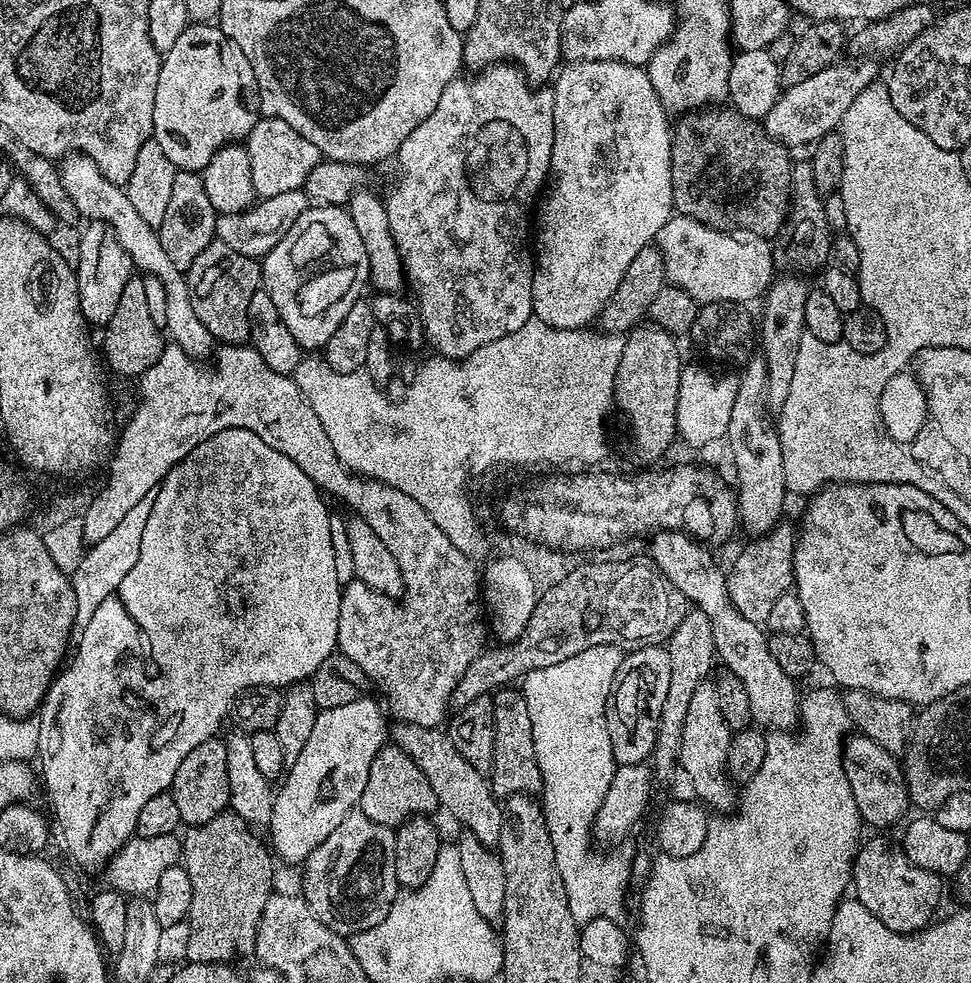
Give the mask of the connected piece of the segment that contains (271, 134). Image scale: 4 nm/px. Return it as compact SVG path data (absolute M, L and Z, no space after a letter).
M273 116L257 119L246 137L246 147L250 154L250 178L254 178L254 190L260 198L303 189L310 170L314 170L322 159L314 142L302 138L290 122L282 122Z

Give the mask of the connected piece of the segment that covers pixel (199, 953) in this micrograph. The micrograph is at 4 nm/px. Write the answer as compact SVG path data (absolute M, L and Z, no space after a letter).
M231 810L219 812L210 822L187 831L182 836L182 867L190 874L194 894L187 919L192 933L184 960L189 964L232 962L239 952L253 951L266 902L274 895L273 853L252 833L253 825Z

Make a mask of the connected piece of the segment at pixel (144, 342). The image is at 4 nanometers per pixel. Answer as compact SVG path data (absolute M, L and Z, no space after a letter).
M133 274L126 282L126 290L122 290L122 298L118 298L114 318L110 318L110 322L103 332L103 359L106 361L107 367L111 371L113 368L118 375L139 378L146 369L154 366L154 362L158 362L158 358L166 346L166 336L161 325L156 324L154 317L150 315L146 299L146 286L139 275Z

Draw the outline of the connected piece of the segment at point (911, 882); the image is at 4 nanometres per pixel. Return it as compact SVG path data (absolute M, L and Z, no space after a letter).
M876 834L873 840L865 839L856 849L850 881L855 899L866 906L866 910L870 910L870 914L874 914L874 918L878 918L882 926L890 930L907 934L927 928L937 915L935 912L940 904L940 895L946 892L945 885L944 888L940 885L943 884L941 877L935 876L930 870L914 866L914 862L906 858L899 843L891 844L880 836L883 835Z

